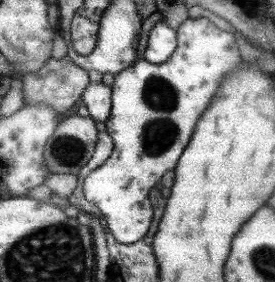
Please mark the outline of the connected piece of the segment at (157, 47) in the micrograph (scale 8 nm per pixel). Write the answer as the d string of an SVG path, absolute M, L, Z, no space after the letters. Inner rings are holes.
M158 21L151 28L143 59L153 66L168 61L179 44L179 36L167 22Z

